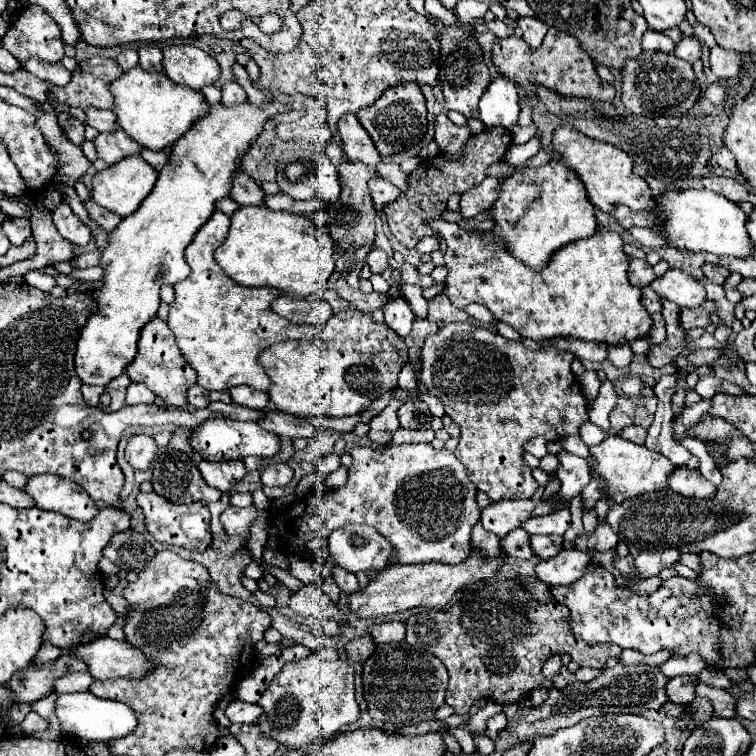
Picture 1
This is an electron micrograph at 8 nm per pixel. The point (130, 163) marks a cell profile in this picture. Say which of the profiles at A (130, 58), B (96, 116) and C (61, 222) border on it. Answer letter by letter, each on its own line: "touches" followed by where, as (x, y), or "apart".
A: apart
B: apart
C: apart

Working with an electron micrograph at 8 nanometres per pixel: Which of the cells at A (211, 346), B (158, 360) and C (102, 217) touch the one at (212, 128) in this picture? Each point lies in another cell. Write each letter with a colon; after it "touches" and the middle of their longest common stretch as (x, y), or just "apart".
A: touches (188, 246)
B: touches (137, 344)
C: touches (116, 225)

